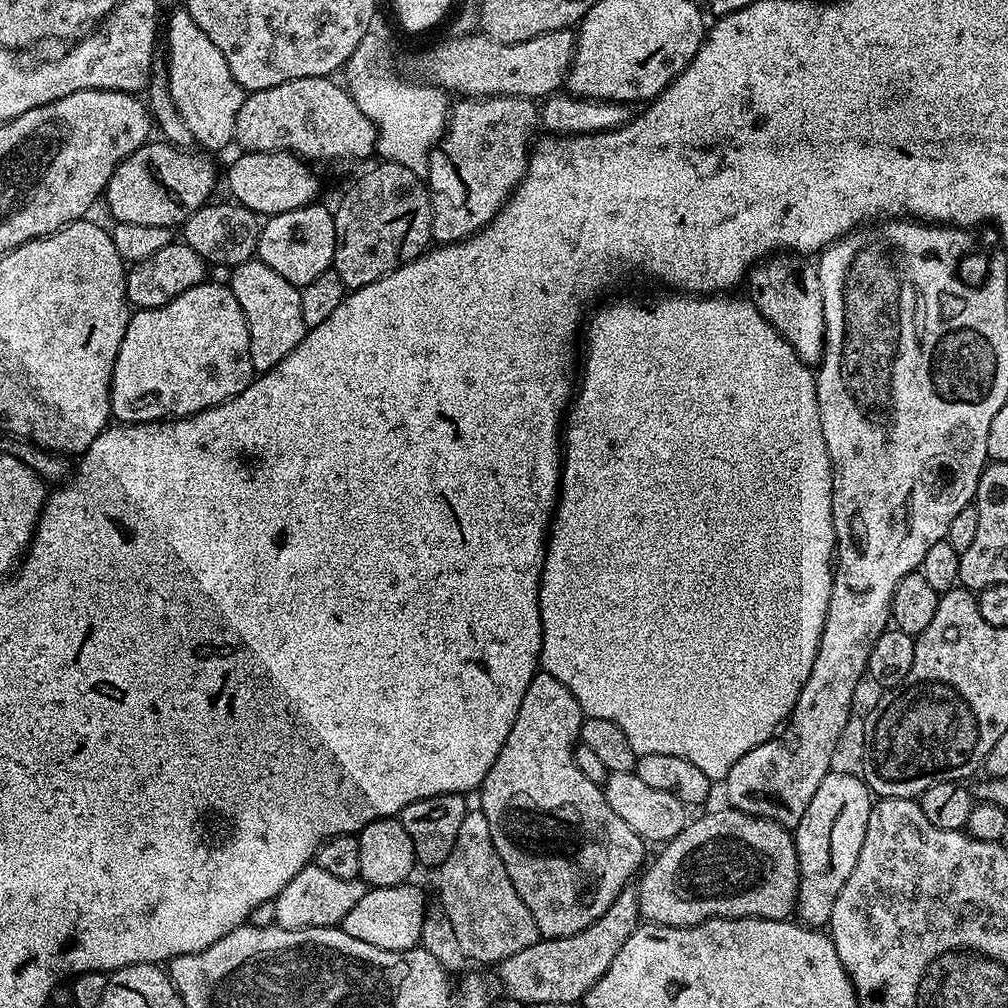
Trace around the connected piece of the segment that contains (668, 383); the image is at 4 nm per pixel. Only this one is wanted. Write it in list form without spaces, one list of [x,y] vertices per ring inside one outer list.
[[[668,294],[660,296],[653,304],[635,304],[632,300],[620,300],[617,304],[608,304],[600,308],[587,321],[588,353],[584,356],[584,373],[579,373],[578,387],[574,399],[566,413],[566,427],[562,432],[562,467],[560,470],[560,490],[554,509],[550,531],[544,550],[544,569],[540,575],[540,621],[542,622],[542,646],[540,647],[540,668],[550,673],[578,702],[585,717],[607,718],[614,726],[622,726],[622,734],[626,734],[630,746],[634,746],[637,756],[646,754],[674,754],[674,758],[686,758],[686,762],[694,762],[706,778],[714,782],[723,782],[730,774],[734,762],[742,758],[754,746],[762,746],[770,737],[781,731],[782,725],[792,715],[798,702],[798,694],[802,694],[802,686],[806,686],[806,678],[810,678],[810,670],[814,666],[814,658],[818,654],[818,646],[822,638],[822,630],[826,622],[826,610],[830,606],[830,590],[832,589],[832,573],[834,571],[834,553],[836,535],[832,521],[832,467],[826,450],[826,442],[822,438],[822,426],[816,401],[816,378],[813,369],[798,358],[798,354],[770,326],[766,318],[752,301],[747,298],[732,296],[736,294]]]

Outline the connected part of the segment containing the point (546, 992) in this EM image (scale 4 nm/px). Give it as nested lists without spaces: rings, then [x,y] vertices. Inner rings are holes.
[[[623,888],[610,902],[610,910],[602,914],[586,930],[578,934],[563,936],[557,940],[541,938],[534,946],[526,946],[519,954],[500,961],[500,984],[508,996],[513,996],[520,1004],[572,1004],[583,1001],[584,995],[610,970],[610,962],[618,955],[618,950],[626,946],[626,938],[634,934],[641,923],[640,907],[636,901],[637,889]]]

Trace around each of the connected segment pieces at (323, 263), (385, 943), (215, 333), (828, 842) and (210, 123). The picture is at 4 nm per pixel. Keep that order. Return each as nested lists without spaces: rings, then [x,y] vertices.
[[[313,202],[303,204],[298,210],[286,210],[277,216],[267,217],[260,230],[256,256],[263,264],[270,266],[270,270],[282,274],[286,282],[302,289],[314,282],[318,274],[332,268],[335,245],[336,218],[333,209]]]
[[[405,882],[389,888],[369,887],[367,894],[351,908],[350,914],[346,914],[346,918],[342,921],[342,927],[346,934],[350,934],[350,938],[358,938],[361,942],[370,942],[370,946],[378,946],[382,950],[410,950],[420,943],[425,911],[424,896],[412,885],[412,882]]]
[[[205,282],[178,294],[166,306],[142,308],[128,318],[112,375],[112,420],[121,424],[154,424],[169,418],[193,416],[218,406],[246,390],[254,379],[250,338],[242,306],[227,283]]]
[[[833,770],[826,774],[826,778],[822,778],[822,786],[818,786],[814,798],[810,798],[810,806],[806,806],[806,814],[802,814],[794,829],[796,853],[800,863],[800,885],[794,912],[799,923],[819,929],[827,925],[830,914],[834,910],[834,902],[838,894],[842,894],[842,886],[846,886],[846,878],[850,878],[858,862],[862,842],[866,842],[866,822],[870,822],[873,803],[873,793],[859,775],[851,776],[848,772]]]
[[[186,10],[173,11],[169,16],[172,17],[168,20],[168,36],[174,40],[170,48],[171,56],[168,56],[169,90],[177,110],[201,149],[224,148],[228,143],[231,145],[236,135],[238,112],[242,110],[246,93],[230,72],[222,50],[218,50],[218,46],[214,46],[214,42],[202,34],[194,18],[190,18]]]

